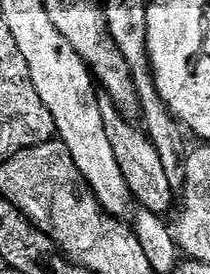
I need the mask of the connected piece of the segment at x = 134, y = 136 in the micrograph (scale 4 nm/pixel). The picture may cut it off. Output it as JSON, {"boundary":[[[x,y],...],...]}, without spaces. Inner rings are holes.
{"boundary":[[[106,96],[100,99],[102,124],[106,124],[106,136],[114,147],[114,160],[118,160],[118,168],[122,168],[122,176],[126,176],[127,187],[133,199],[145,210],[152,214],[165,215],[171,206],[173,209],[176,194],[170,188],[169,180],[162,168],[161,157],[154,148],[148,135],[135,121],[129,120],[121,114],[120,109]]]}

